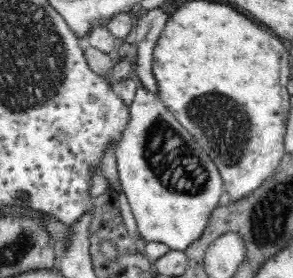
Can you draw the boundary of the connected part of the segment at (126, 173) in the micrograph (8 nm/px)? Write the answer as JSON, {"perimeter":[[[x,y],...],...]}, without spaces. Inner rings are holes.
{"perimeter":[[[145,87],[137,89],[134,101],[130,104],[129,120],[121,132],[116,146],[116,165],[121,190],[125,192],[131,211],[146,242],[162,242],[170,250],[184,251],[203,234],[207,222],[215,208],[219,206],[219,196],[223,194],[223,180],[213,160],[202,151],[195,138],[175,122],[171,111]]]}

